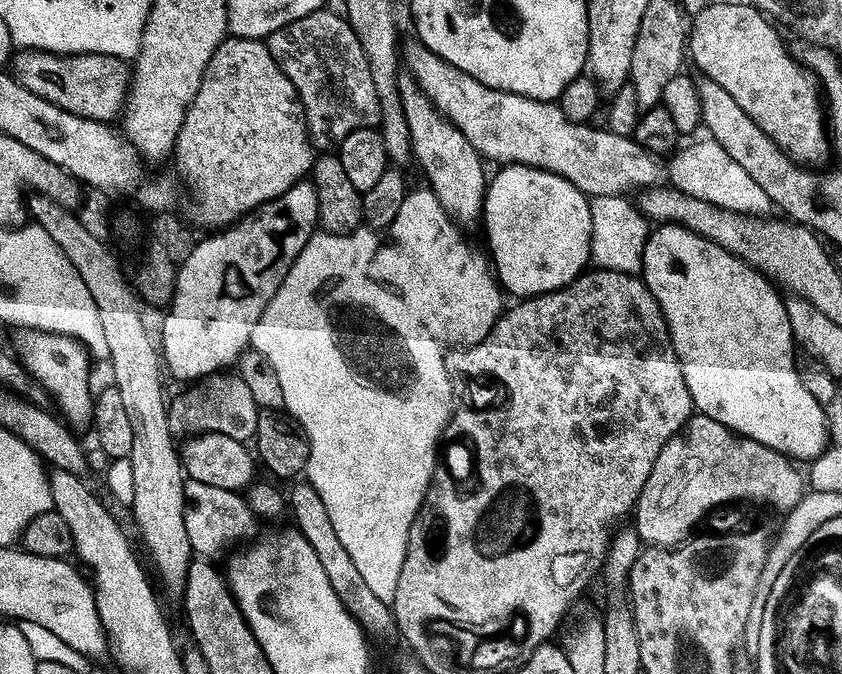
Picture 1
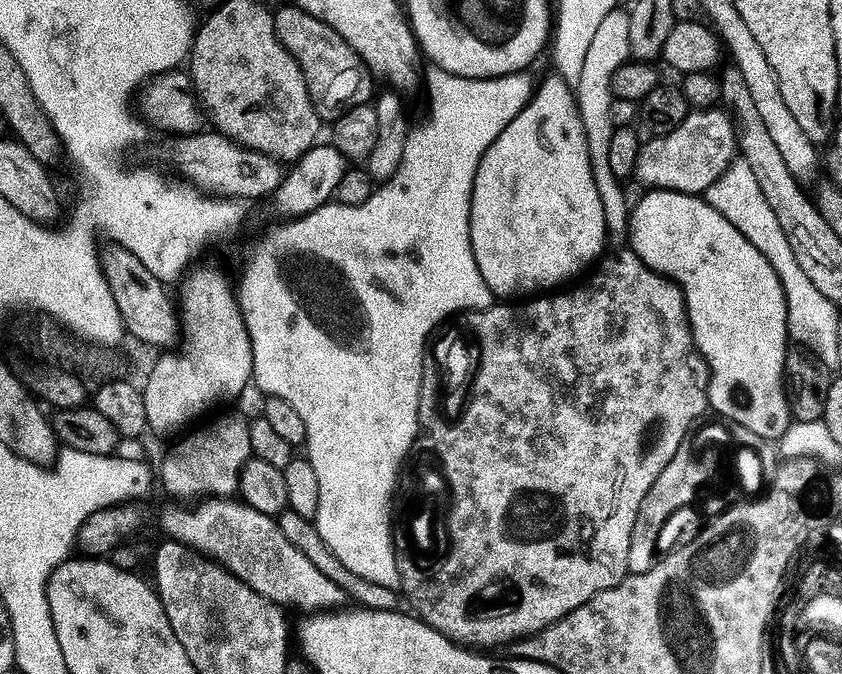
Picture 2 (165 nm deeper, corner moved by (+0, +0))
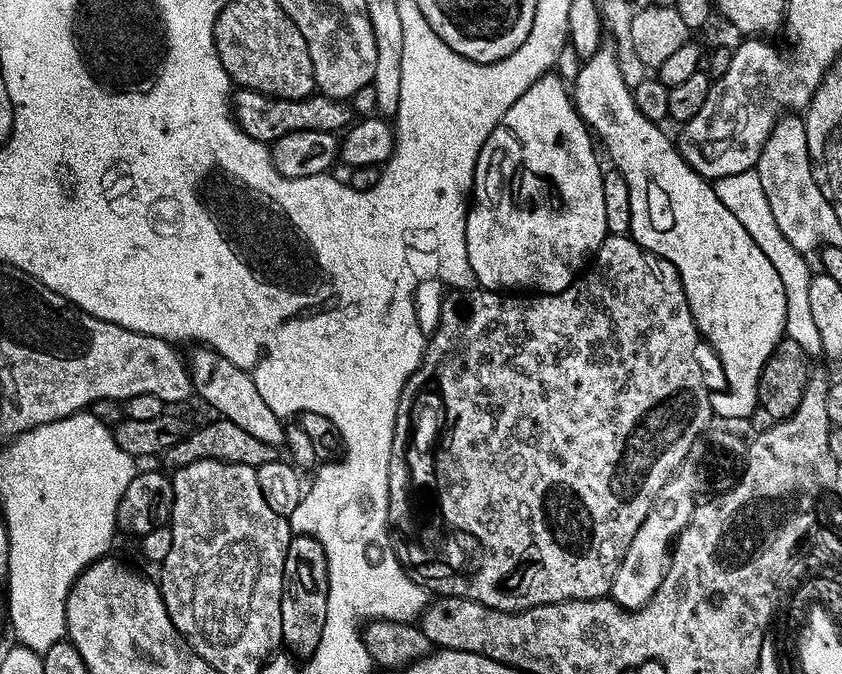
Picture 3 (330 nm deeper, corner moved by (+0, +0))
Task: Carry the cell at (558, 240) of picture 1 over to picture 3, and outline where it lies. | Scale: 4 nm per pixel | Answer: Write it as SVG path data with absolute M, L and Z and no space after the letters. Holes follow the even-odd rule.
M559 75L540 76L538 82L534 82L530 86L530 90L526 90L526 94L522 94L522 98L518 98L518 102L514 102L514 106L510 106L510 110L506 110L506 114L502 114L498 126L494 126L490 138L486 138L486 142L478 154L476 178L472 182L472 195L466 222L466 254L470 258L470 270L474 270L479 287L493 290L535 290L537 293L547 294L561 292L572 284L581 269L595 257L604 237L609 235L606 226L606 206L602 199L604 172L602 167L600 168L600 160L596 157L595 151L597 152L594 147L594 137L588 125L578 114L570 95L569 85Z

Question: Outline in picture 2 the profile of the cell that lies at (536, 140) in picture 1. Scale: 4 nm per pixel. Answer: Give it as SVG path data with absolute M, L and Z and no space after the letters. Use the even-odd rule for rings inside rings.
M723 107L692 110L682 122L682 126L678 126L678 130L670 130L670 134L665 136L652 136L641 143L634 176L635 179L640 179L645 184L643 187L648 190L665 188L691 196L704 194L730 167L737 152L732 117Z

